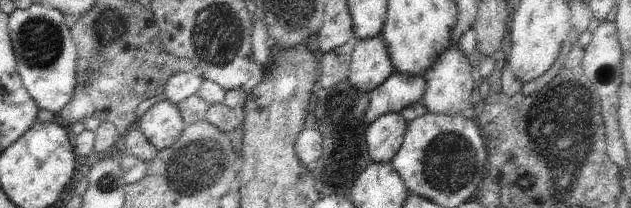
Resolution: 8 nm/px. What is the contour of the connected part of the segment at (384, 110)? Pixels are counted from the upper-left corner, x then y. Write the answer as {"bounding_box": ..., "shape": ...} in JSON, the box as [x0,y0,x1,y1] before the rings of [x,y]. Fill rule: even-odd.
{"bounding_box":[364,72,426,126],"shape":[[[393,72],[384,84],[380,84],[370,92],[370,104],[364,114],[364,122],[370,126],[382,114],[388,114],[388,112],[401,114],[406,106],[422,101],[424,90],[426,90],[424,77]]]}

